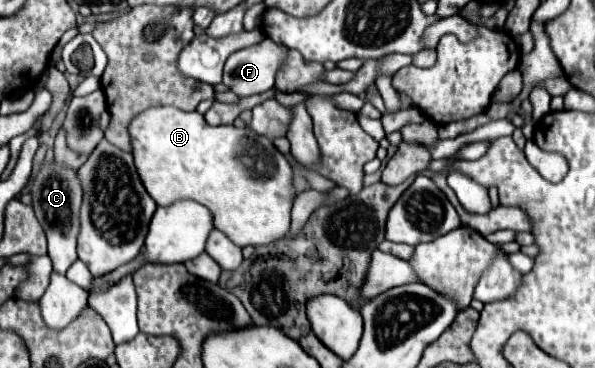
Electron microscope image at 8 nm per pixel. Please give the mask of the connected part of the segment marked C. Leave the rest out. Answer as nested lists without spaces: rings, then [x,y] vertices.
[[[45,163],[33,181],[33,209],[47,233],[49,257],[53,261],[53,271],[65,275],[73,261],[77,261],[77,233],[79,233],[79,207],[81,207],[81,185],[77,173],[59,163]]]

